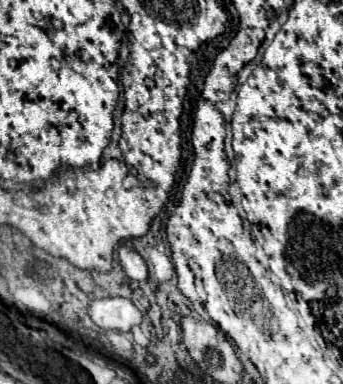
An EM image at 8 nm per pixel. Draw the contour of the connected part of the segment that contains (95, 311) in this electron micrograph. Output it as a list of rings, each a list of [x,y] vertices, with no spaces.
[[[100,298],[90,304],[90,318],[104,330],[128,332],[142,322],[142,312],[130,298]]]

